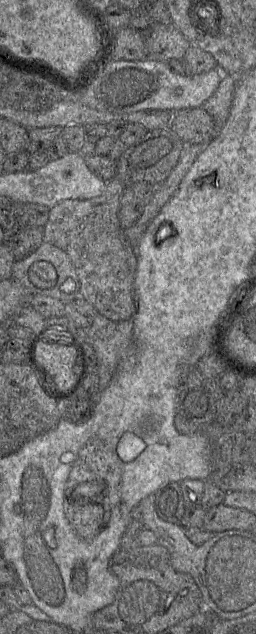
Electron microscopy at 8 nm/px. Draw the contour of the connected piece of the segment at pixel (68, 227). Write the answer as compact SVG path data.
M117 179L106 183L102 195L87 200L63 200L49 210L49 218L43 228L43 242L48 242L69 256L75 269L87 246L90 246L101 233L122 232L118 219L119 202L125 186Z

